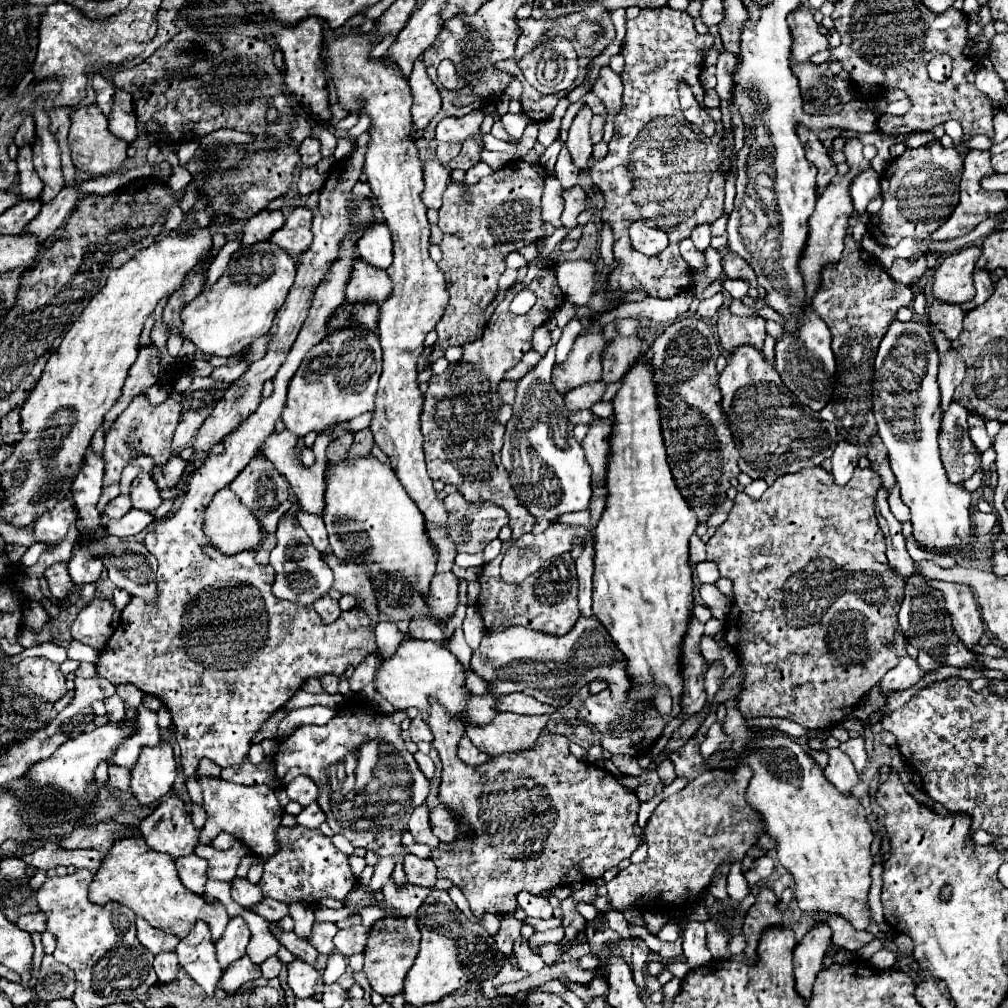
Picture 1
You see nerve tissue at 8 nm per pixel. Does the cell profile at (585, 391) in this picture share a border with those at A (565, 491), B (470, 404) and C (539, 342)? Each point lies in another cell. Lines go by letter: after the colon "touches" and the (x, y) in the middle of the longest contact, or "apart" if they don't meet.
A: touches (565, 404)
B: apart
C: apart

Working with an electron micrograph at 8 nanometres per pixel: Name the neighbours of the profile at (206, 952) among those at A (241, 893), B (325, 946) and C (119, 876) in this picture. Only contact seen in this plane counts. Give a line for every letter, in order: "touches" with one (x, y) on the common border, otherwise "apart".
A: apart
B: apart
C: touches (205, 923)

